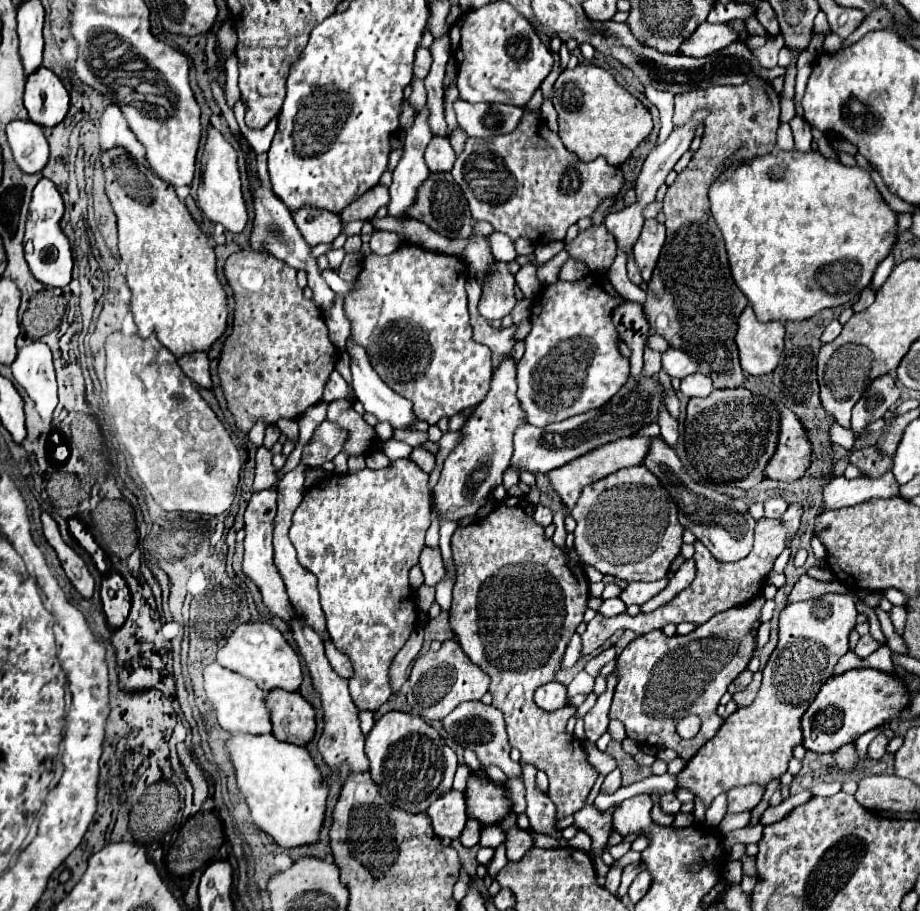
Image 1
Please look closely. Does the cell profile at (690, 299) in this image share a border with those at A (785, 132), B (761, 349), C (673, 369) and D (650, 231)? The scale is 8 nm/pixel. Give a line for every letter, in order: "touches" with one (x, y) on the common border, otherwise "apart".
A: touches (776, 135)
B: touches (735, 342)
C: touches (688, 354)
D: touches (660, 253)

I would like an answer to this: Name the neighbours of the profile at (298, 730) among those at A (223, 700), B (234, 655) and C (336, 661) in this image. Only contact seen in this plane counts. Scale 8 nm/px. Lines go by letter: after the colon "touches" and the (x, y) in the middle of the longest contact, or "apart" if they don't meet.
A: touches (268, 711)
B: touches (283, 689)
C: apart

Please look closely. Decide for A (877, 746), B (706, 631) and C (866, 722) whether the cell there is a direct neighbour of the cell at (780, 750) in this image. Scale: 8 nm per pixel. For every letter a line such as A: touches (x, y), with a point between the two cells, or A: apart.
A: apart
B: touches (705, 742)
C: touches (808, 707)

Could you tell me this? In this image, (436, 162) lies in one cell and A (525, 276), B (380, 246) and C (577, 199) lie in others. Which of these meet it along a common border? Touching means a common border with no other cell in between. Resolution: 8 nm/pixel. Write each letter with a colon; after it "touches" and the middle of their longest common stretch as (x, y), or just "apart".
A: apart
B: apart
C: touches (453, 162)

